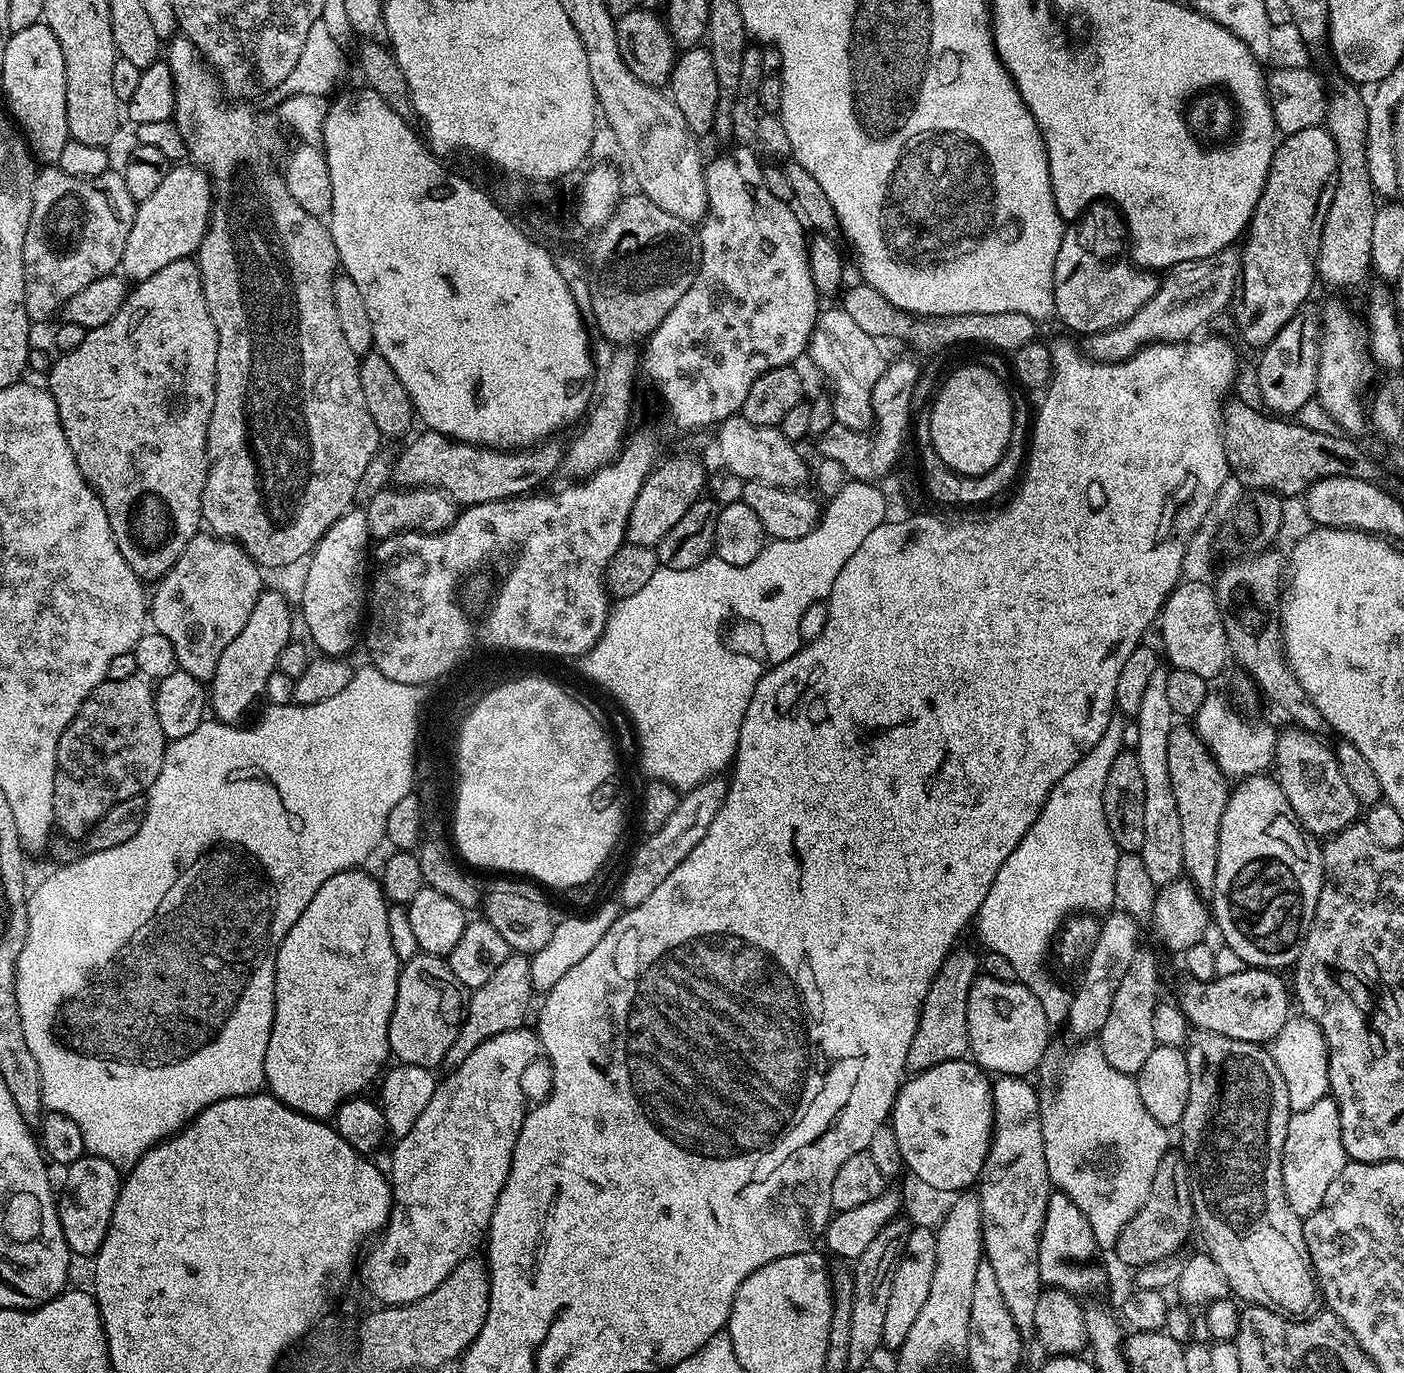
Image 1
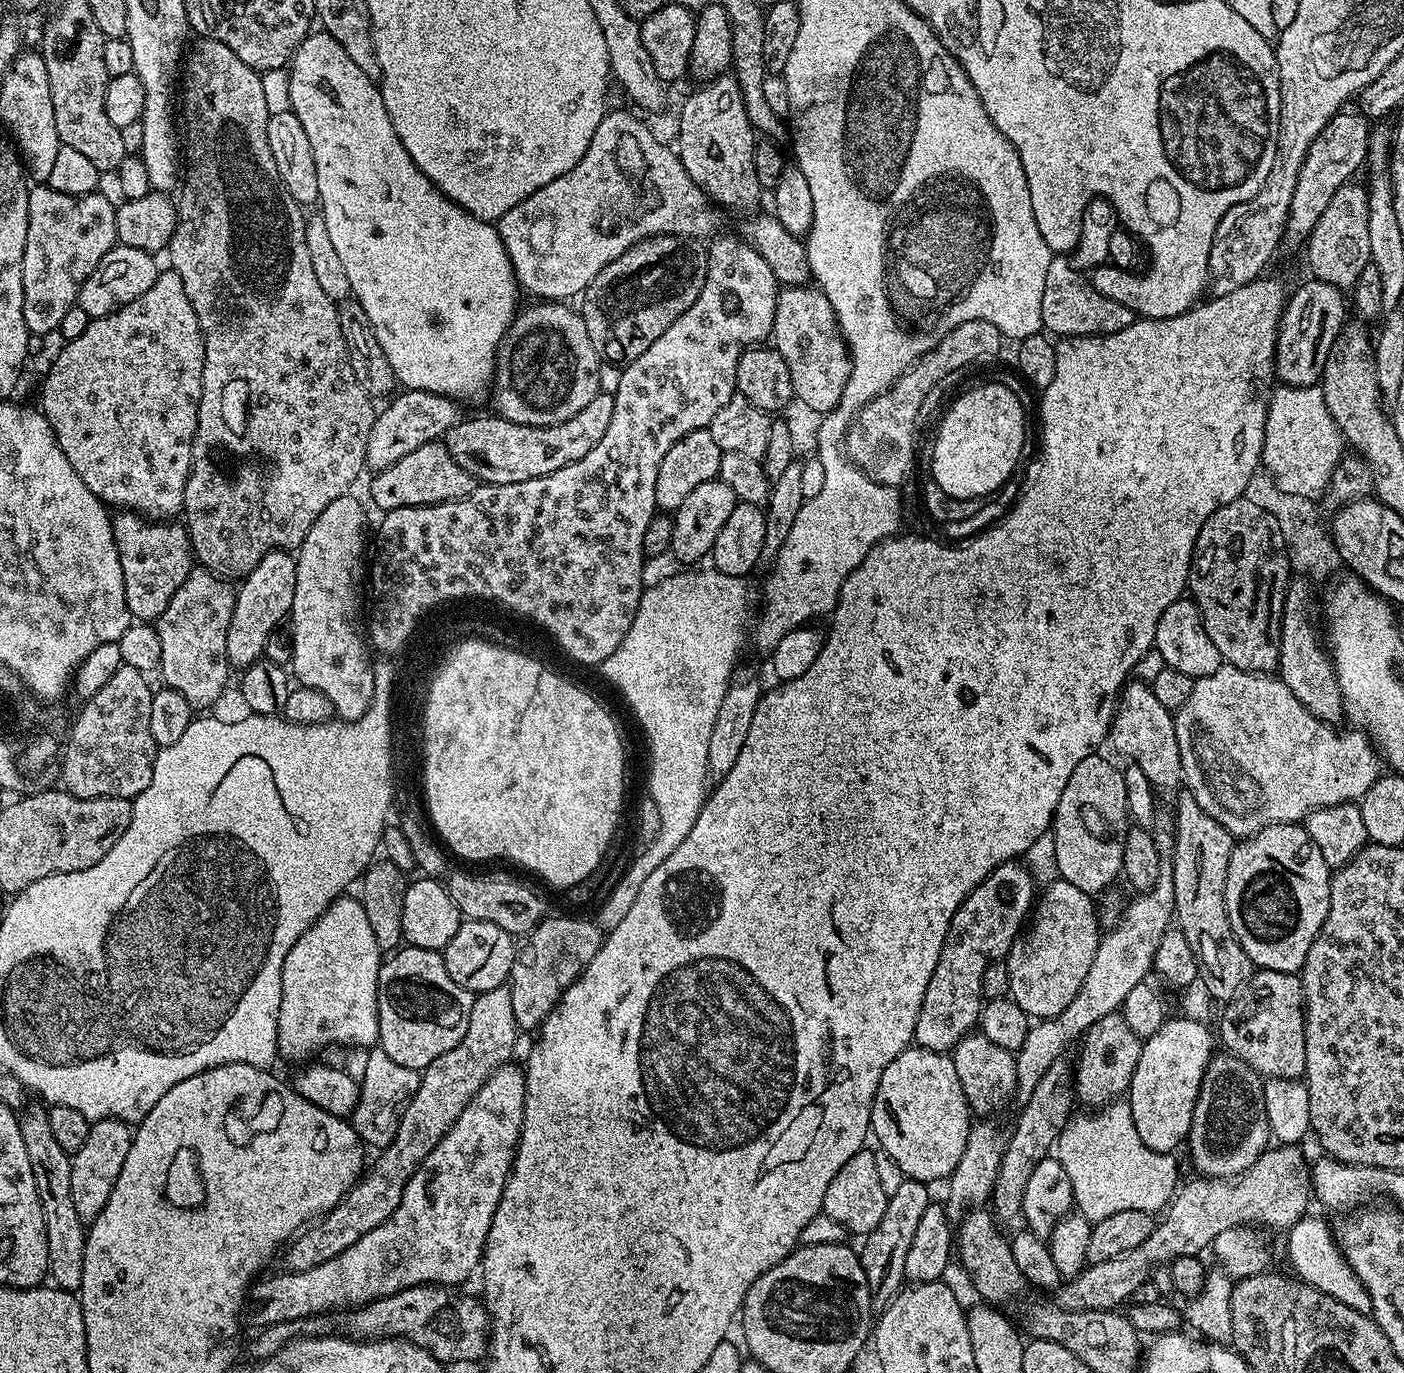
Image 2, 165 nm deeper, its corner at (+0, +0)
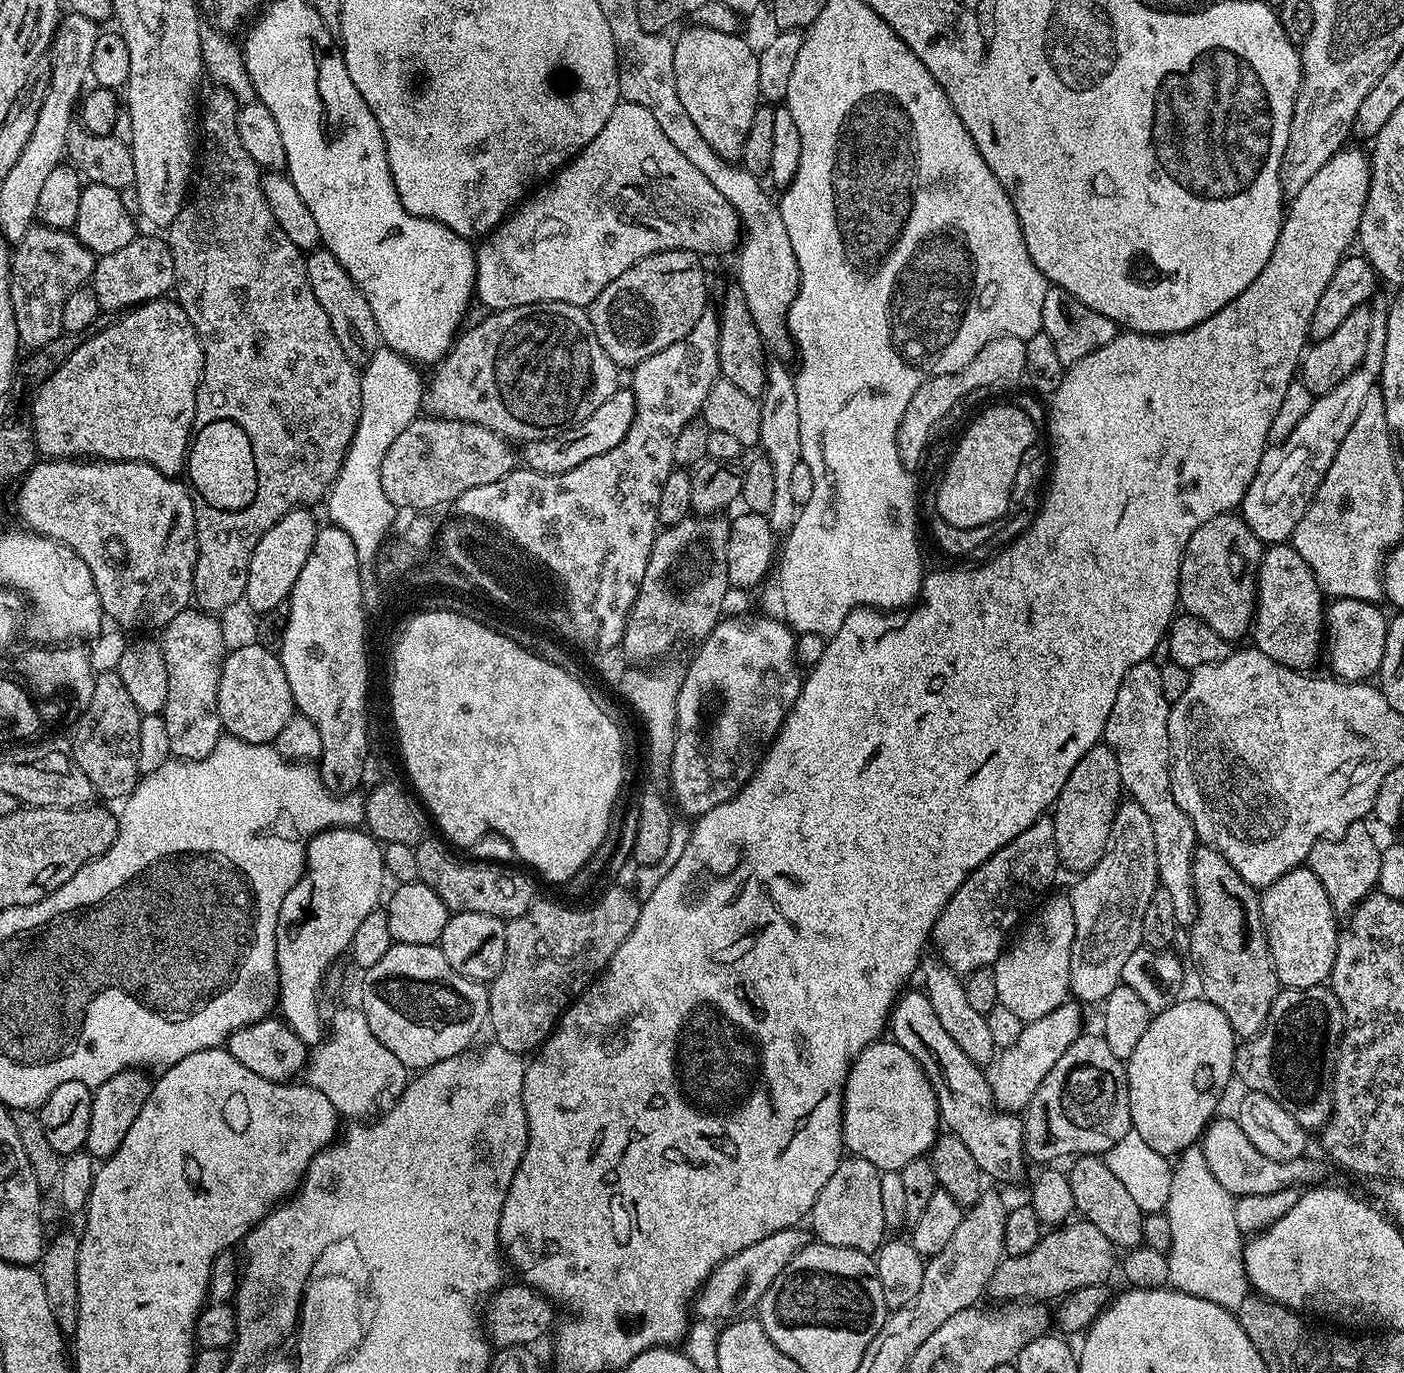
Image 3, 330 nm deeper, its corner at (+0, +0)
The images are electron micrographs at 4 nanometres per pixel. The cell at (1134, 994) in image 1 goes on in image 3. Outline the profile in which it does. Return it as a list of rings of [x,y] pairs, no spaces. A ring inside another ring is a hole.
[[[1081,1033],[1065,1054],[1054,1064],[1038,1086],[1034,1098],[1024,1111],[1024,1153],[1032,1163],[1050,1164],[1058,1158],[1080,1155],[1105,1155],[1132,1129],[1130,1118],[1127,1067],[1118,1059],[1103,1035]]]

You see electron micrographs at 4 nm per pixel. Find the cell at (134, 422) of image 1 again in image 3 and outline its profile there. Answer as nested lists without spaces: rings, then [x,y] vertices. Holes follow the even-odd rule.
[[[172,298],[147,300],[135,308],[125,311],[112,325],[101,327],[98,334],[84,342],[74,354],[62,362],[43,385],[36,390],[31,399],[33,438],[36,439],[36,450],[41,457],[53,460],[70,460],[73,458],[91,458],[98,460],[141,460],[154,466],[162,474],[179,477],[185,471],[188,458],[188,446],[192,439],[192,423],[196,409],[196,389],[200,386],[200,376],[204,372],[204,351],[198,334],[179,302]]]

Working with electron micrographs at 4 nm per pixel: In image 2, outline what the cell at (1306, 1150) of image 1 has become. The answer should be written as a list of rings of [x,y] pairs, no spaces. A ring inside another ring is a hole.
[[[1276,1146],[1263,1157],[1264,1172],[1249,1170],[1231,1178],[1212,1178],[1205,1183],[1208,1184],[1205,1188],[1177,1187],[1171,1204],[1163,1213],[1164,1221],[1153,1227],[1150,1238],[1118,1258],[1088,1264],[1078,1275],[1061,1283],[1059,1306],[1072,1312],[1081,1312],[1084,1308],[1103,1312],[1115,1309],[1123,1300],[1131,1301],[1134,1290],[1149,1279],[1150,1266],[1171,1265],[1179,1256],[1200,1256],[1203,1248],[1205,1251],[1212,1245],[1222,1230],[1256,1222],[1252,1220],[1273,1224],[1281,1230],[1291,1228],[1309,1211],[1310,1168],[1307,1163],[1304,1165],[1300,1150],[1296,1146]]]

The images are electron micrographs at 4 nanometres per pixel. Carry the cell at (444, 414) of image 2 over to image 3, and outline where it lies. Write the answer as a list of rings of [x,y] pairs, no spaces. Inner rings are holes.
[[[566,302],[527,304],[526,306],[514,306],[510,310],[488,314],[488,317],[481,324],[474,325],[469,332],[464,330],[459,333],[452,349],[443,360],[435,365],[434,371],[436,373],[433,374],[432,380],[430,376],[424,389],[422,408],[427,415],[441,416],[447,420],[474,422],[478,426],[486,426],[490,430],[494,430],[499,436],[505,437],[512,442],[517,442],[516,440],[527,442],[554,438],[558,434],[562,434],[582,422],[586,422],[586,418],[590,418],[590,414],[594,414],[594,410],[598,410],[598,406],[602,406],[602,402],[606,402],[606,398],[610,398],[610,394],[614,394],[622,384],[619,374],[616,373],[619,372],[618,366],[606,354],[606,350],[602,350],[602,342],[598,342],[598,334],[594,334],[594,326],[590,322],[587,311],[584,308],[579,308]]]

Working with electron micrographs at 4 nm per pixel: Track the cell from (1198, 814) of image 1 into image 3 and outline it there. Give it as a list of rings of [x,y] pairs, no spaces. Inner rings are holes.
[[[1207,846],[1197,847],[1192,856],[1192,881],[1196,895],[1196,923],[1191,925],[1188,936],[1188,948],[1192,951],[1192,960],[1196,963],[1196,972],[1200,975],[1200,988],[1203,999],[1209,1000],[1230,1022],[1233,1032],[1240,1038],[1257,1036],[1264,1028],[1270,1014],[1270,1006],[1282,987],[1274,970],[1268,939],[1264,933],[1264,919],[1260,913],[1260,898],[1257,889],[1252,888],[1222,858],[1220,852]]]

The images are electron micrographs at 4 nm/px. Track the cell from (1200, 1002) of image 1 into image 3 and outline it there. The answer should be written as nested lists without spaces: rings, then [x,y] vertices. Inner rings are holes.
[[[1324,984],[1309,988],[1281,987],[1270,1006],[1270,1014],[1263,1030],[1257,1036],[1245,1039],[1237,1047],[1234,1058],[1235,1079],[1241,1080],[1245,1084],[1243,1087],[1249,1092],[1274,1098],[1274,1102],[1278,1102],[1282,1110],[1287,1110],[1294,1117],[1298,1126],[1305,1130],[1319,1130],[1332,1117],[1332,1074],[1343,1034],[1344,1011],[1331,987]]]

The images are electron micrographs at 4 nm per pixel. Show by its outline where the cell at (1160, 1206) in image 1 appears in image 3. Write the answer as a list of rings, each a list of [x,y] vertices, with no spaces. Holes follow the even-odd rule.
[[[1076,1218],[1063,1226],[1045,1231],[1034,1250],[1021,1256],[1004,1256],[994,1270],[986,1292],[989,1297],[992,1295],[996,1302],[1055,1301],[1082,1286],[1105,1283],[1115,1264],[1117,1267],[1118,1252],[1111,1240],[1090,1221]]]

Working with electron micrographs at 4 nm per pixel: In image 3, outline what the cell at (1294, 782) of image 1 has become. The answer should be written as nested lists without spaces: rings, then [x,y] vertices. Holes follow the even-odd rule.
[[[1367,823],[1352,824],[1346,834],[1327,840],[1320,840],[1310,850],[1306,866],[1318,874],[1326,898],[1330,898],[1332,908],[1337,914],[1351,914],[1361,900],[1364,900],[1376,888],[1378,882],[1378,862],[1381,845],[1376,844]]]

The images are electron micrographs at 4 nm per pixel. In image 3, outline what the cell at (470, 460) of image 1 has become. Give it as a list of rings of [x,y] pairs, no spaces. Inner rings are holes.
[[[621,386],[617,388],[586,422],[558,434],[554,438],[545,440],[530,440],[523,445],[523,463],[532,472],[538,474],[562,474],[566,470],[574,470],[574,466],[582,466],[586,458],[594,458],[598,454],[606,454],[606,450],[614,450],[622,438],[626,438],[626,430],[630,430],[630,422],[634,422],[634,394],[631,387]]]

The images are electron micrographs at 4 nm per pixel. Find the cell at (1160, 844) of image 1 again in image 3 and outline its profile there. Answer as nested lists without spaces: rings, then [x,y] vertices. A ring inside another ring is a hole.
[[[1066,1002],[1058,1006],[1058,1010],[1050,1010],[1046,1018],[1027,1021],[1022,1034],[1018,1034],[1018,1039],[1014,1041],[1014,1046],[999,1049],[998,1055],[986,1068],[996,1108],[1001,1112],[1015,1114],[1025,1111],[1046,1074],[1050,1073],[1062,1054],[1081,1035],[1080,1011],[1082,1008],[1079,1003]]]

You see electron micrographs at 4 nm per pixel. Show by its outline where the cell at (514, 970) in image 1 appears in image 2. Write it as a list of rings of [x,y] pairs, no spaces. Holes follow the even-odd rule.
[[[508,987],[479,993],[474,1002],[474,1010],[470,1010],[470,1026],[466,1026],[462,1042],[458,1042],[454,1050],[446,1050],[446,1054],[434,1058],[434,1062],[430,1062],[430,1066],[420,1072],[418,1090],[414,1090],[400,1115],[394,1140],[377,1153],[378,1158],[373,1165],[369,1165],[359,1183],[331,1211],[311,1221],[289,1241],[282,1254],[289,1271],[301,1272],[333,1260],[364,1234],[393,1216],[402,1200],[406,1182],[413,1176],[414,1170],[454,1126],[458,1114],[466,1110],[470,1098],[474,1098],[489,1074],[513,1059],[512,1051],[517,1035],[514,1005],[510,1002]]]

